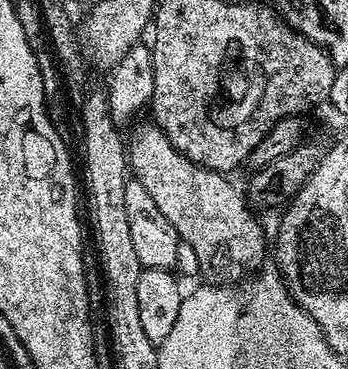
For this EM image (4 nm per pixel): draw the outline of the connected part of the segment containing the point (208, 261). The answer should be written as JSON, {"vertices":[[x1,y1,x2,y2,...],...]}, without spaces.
{"vertices":[[146,119,143,125,136,126,130,137,128,133,128,169,133,180,142,183,148,194,152,195,153,202,168,218,168,223,176,227,179,238,195,251,198,272,203,282,230,287,259,268,257,265,266,253,268,237,264,232,263,222,254,218,253,211,246,206,245,199,238,194,238,189,229,181,229,176,198,165,176,151,162,128,150,119]]}

